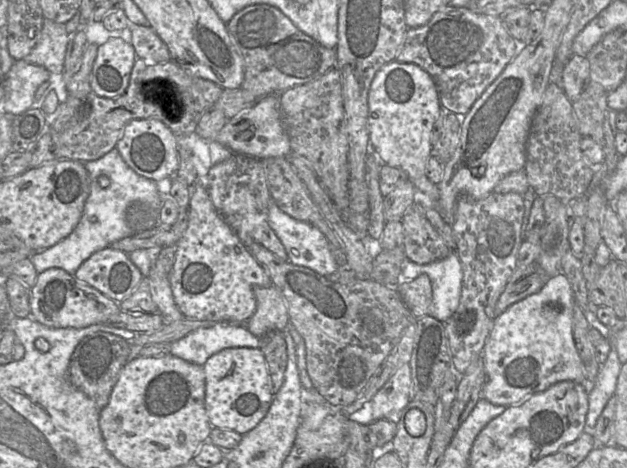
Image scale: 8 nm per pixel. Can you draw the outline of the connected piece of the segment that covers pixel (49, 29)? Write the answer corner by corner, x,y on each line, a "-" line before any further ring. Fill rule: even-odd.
44,19
39,41
23,60
44,67
51,75
62,75
70,35
65,24

